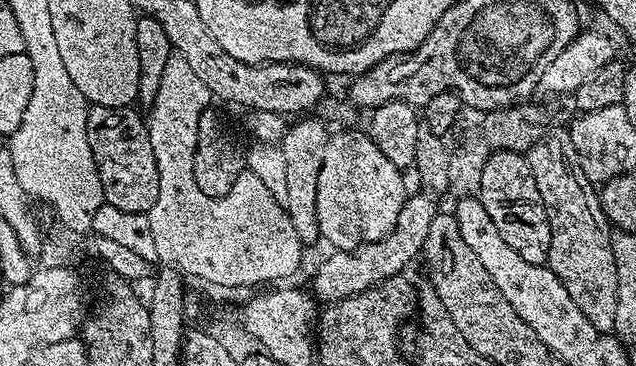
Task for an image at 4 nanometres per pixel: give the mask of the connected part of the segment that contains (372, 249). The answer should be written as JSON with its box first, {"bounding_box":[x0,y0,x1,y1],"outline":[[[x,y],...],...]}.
{"bounding_box":[311,191,439,301],"outline":[[[418,191],[418,196],[406,199],[394,228],[382,240],[372,244],[361,244],[353,251],[334,251],[317,268],[313,276],[311,292],[318,301],[342,300],[351,294],[359,294],[392,276],[400,276],[413,259],[422,255],[427,242],[427,230],[431,230],[431,218],[439,210],[439,204],[432,200],[430,193]]]}

